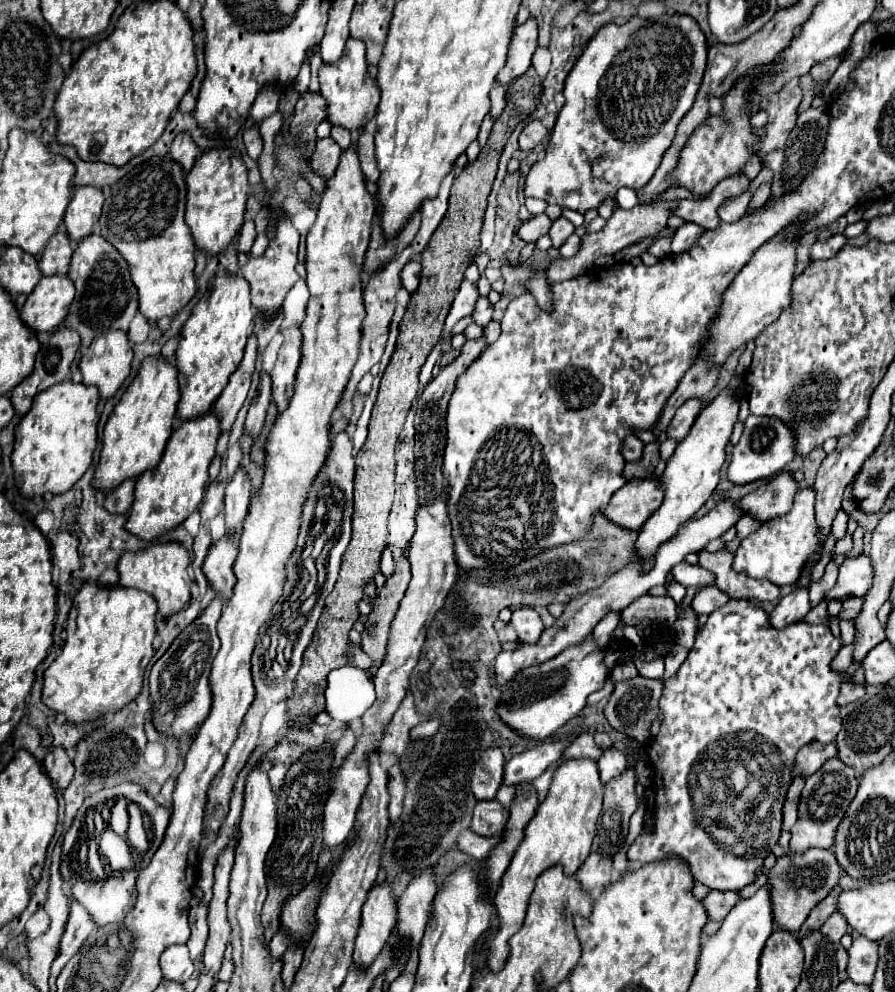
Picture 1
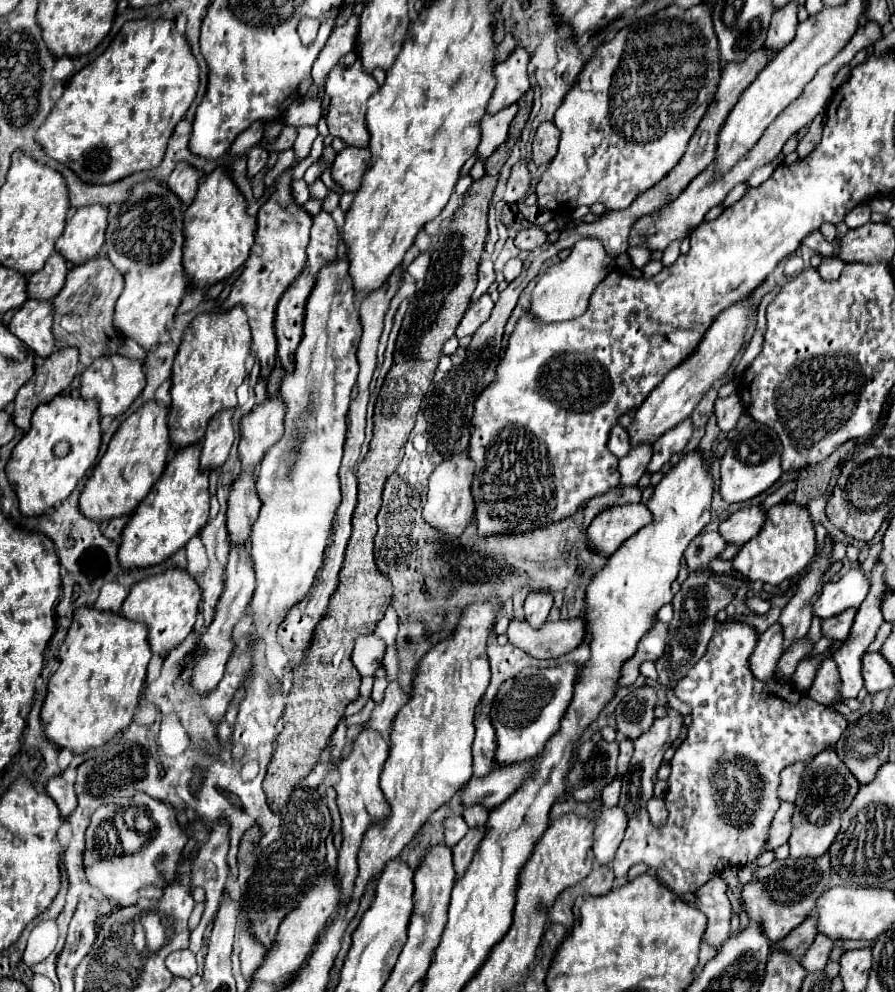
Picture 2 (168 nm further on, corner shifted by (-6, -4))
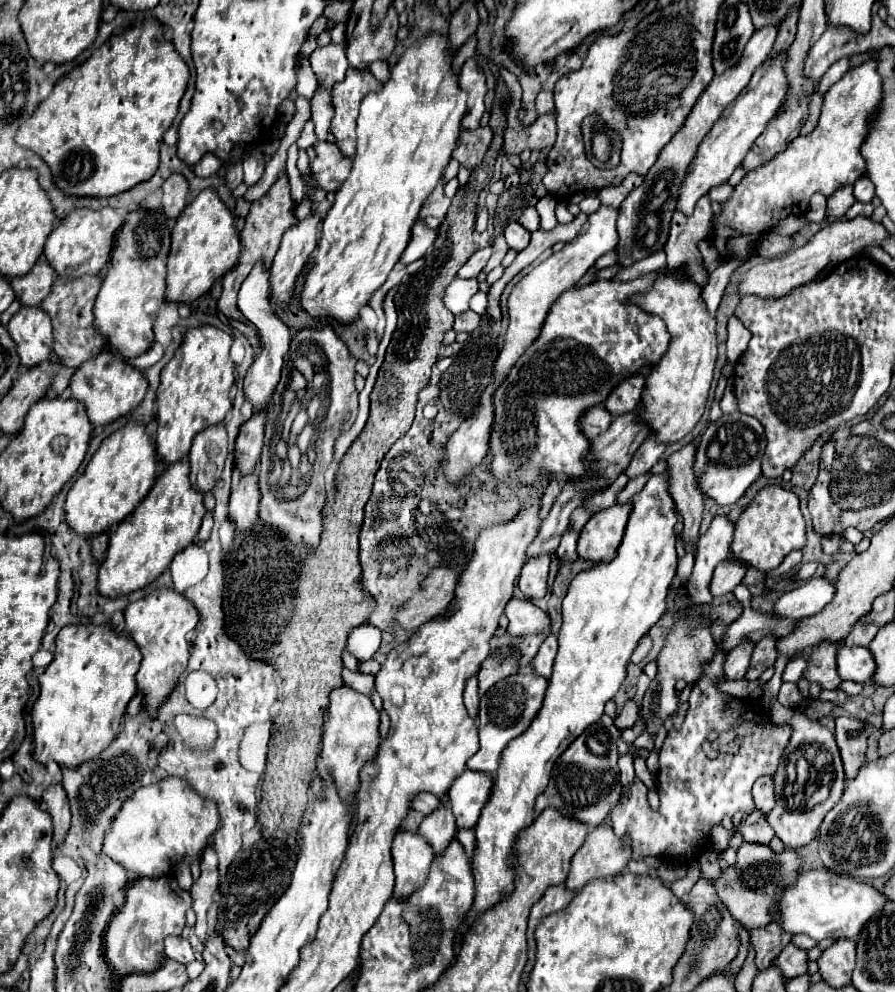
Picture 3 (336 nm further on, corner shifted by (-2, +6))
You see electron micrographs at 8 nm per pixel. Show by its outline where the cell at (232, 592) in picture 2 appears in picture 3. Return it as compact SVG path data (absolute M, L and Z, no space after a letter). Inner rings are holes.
M251 473L243 477L229 499L229 519L237 533L247 533L257 523L257 509L259 509L259 485L257 475Z

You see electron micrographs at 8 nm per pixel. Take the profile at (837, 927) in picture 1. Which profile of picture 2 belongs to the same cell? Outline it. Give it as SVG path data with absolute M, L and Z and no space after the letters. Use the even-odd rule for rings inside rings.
M817 935L815 941L813 941L813 945L809 947L809 951L801 957L801 965L803 965L803 969L805 969L807 973L825 969L831 947L833 947L833 941L831 941L831 939L827 939L825 935Z

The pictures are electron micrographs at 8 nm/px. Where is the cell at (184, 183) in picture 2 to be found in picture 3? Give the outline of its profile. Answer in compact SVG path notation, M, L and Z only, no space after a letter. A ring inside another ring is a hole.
M181 173L169 175L169 179L163 183L163 209L167 217L179 217L179 213L185 209L189 201L189 183Z

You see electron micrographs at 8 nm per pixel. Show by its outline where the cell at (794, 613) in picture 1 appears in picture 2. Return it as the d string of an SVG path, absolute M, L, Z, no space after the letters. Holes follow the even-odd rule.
M771 625L757 641L757 647L753 655L749 657L749 669L753 671L755 679L769 679L769 675L775 673L775 667L781 659L781 647L783 647L783 635L781 625Z

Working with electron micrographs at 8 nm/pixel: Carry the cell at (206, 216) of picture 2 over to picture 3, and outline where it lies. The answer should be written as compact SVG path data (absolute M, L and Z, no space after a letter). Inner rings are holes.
M207 187L203 189L179 215L171 233L171 253L167 259L167 301L191 303L211 289L241 257L243 243L235 227L235 215L225 209L219 195Z

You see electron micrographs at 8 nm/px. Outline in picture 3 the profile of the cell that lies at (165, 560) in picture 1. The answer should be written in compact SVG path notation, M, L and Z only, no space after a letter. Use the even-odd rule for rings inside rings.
M157 587L147 597L129 603L125 609L125 633L133 637L141 649L143 661L137 673L139 693L145 697L145 705L151 713L161 705L161 701L173 691L177 677L185 671L189 659L189 643L185 635L195 629L199 613L195 605L173 587Z

